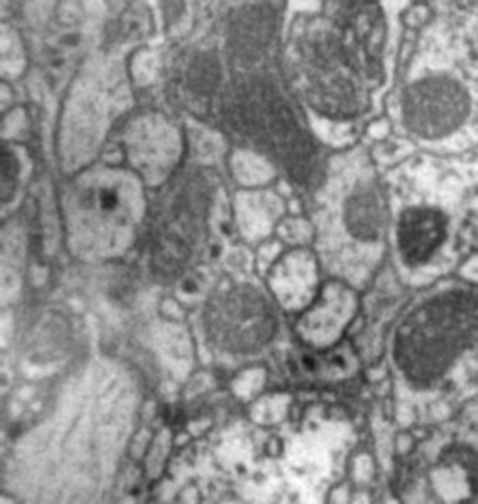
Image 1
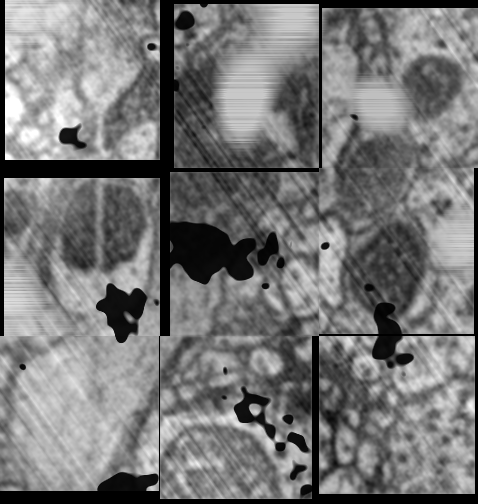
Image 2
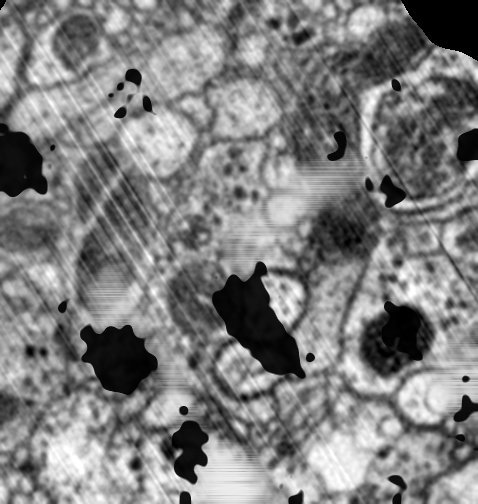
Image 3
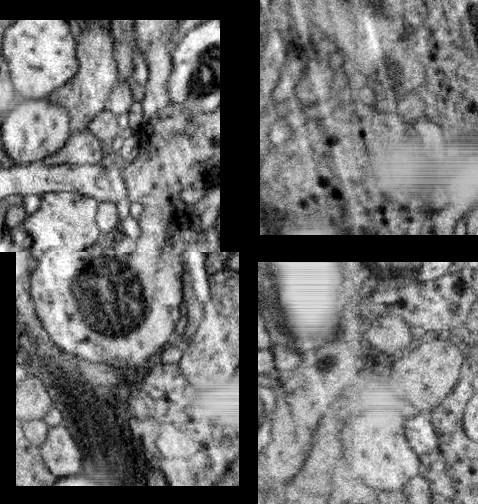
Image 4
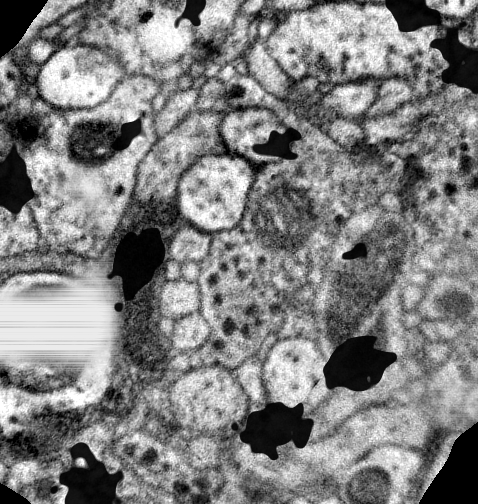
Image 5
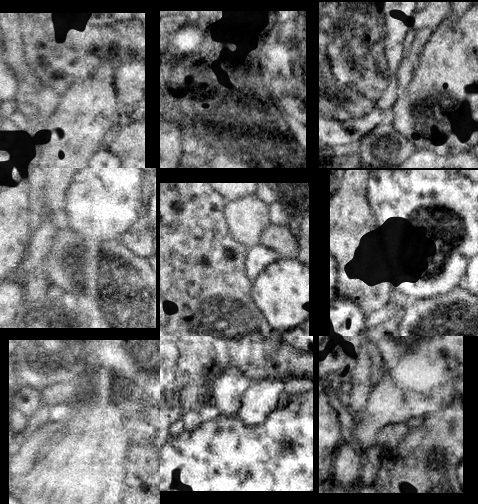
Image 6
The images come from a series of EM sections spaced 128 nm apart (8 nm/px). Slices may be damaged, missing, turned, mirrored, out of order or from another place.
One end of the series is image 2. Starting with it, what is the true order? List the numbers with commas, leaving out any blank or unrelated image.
2, 1, 6, 3, 5, 4

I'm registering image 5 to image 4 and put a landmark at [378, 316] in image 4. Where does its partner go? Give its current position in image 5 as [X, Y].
[205, 480]

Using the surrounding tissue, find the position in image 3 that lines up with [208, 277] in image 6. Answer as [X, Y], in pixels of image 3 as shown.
[215, 250]

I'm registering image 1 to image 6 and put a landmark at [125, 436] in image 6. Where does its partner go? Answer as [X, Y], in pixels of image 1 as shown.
[117, 432]

